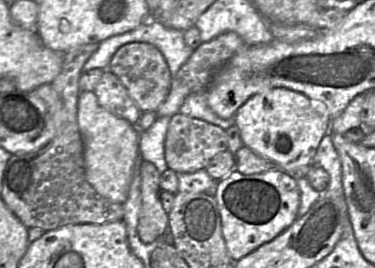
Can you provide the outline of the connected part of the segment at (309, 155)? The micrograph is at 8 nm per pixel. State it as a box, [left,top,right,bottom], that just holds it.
[234,88,331,170]

